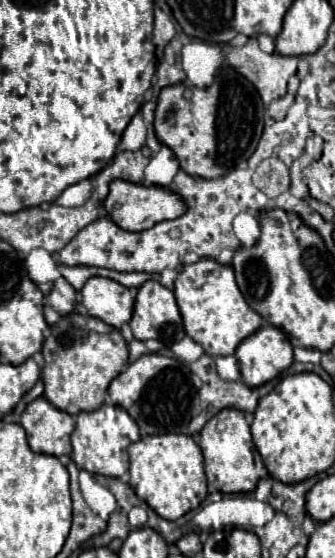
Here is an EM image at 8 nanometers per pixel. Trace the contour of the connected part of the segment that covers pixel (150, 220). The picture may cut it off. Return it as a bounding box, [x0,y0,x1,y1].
[104,179,188,231]

